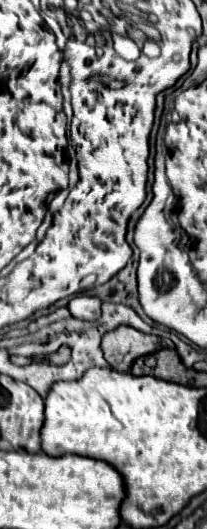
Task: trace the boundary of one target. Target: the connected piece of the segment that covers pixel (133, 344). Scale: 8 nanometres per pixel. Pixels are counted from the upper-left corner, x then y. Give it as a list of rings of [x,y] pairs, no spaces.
[[[120,325],[118,329],[106,333],[102,337],[102,351],[108,365],[116,371],[130,371],[132,363],[142,357],[150,355],[154,351],[160,351],[164,347],[174,347],[170,339],[162,339],[156,335],[140,333],[128,325]]]

